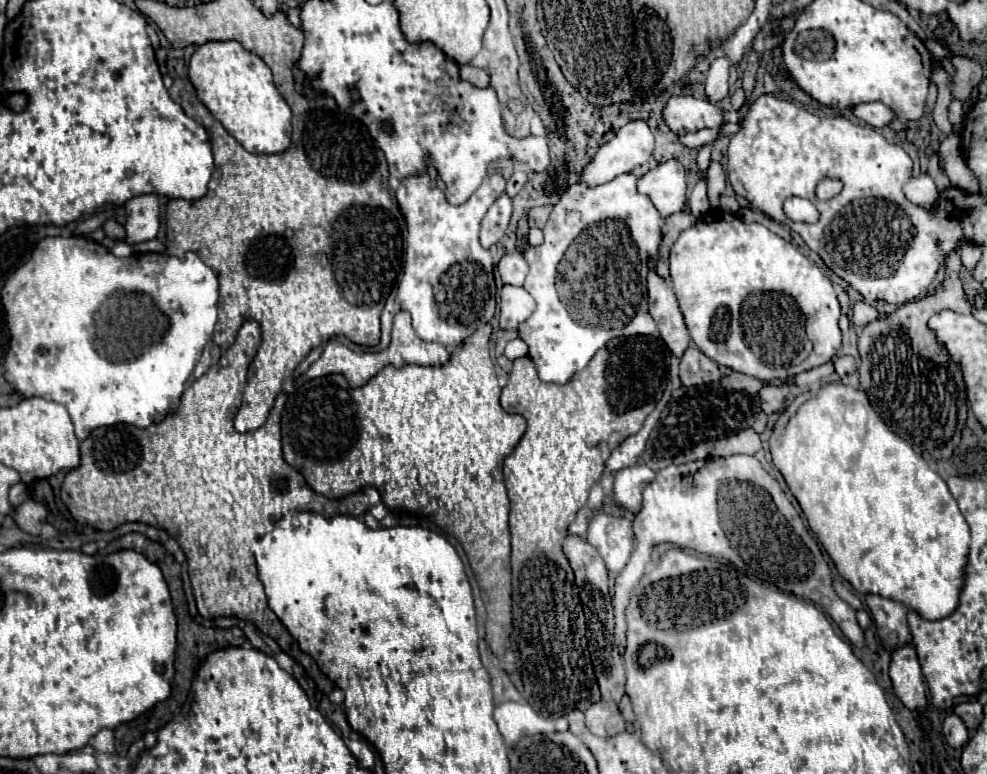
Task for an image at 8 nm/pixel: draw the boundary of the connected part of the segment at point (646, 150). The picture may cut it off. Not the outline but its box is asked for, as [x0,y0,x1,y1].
[580,120,654,188]

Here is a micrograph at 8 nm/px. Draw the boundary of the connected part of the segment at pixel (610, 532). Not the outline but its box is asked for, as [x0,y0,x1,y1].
[586,512,634,572]

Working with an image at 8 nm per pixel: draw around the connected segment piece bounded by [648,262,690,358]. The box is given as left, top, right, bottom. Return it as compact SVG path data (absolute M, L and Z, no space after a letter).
M650 262L650 276L648 276L648 304L654 322L658 324L660 336L670 348L670 352L680 358L690 344L690 334L684 324L684 316L678 308L676 296L672 286L660 278L654 270L654 262Z

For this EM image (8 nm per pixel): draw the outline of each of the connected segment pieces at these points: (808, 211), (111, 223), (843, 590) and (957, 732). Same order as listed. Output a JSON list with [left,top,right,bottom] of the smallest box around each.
[[784,196,820,224],[102,218,124,240],[834,580,862,610],[942,714,968,748]]

